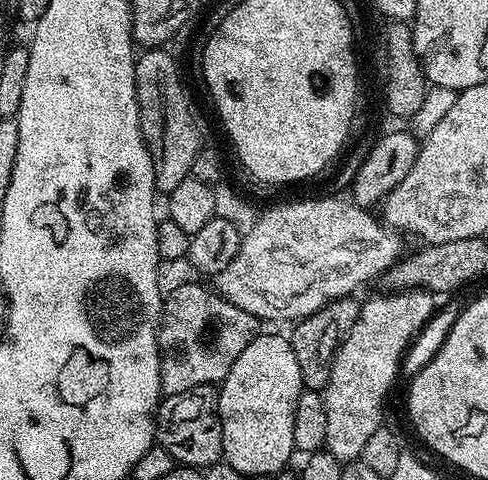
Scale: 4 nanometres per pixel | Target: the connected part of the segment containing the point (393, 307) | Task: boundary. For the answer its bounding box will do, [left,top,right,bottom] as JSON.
[322,290,437,462]

